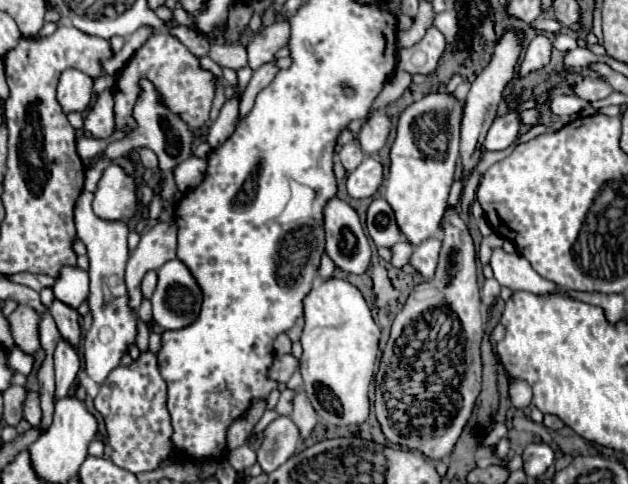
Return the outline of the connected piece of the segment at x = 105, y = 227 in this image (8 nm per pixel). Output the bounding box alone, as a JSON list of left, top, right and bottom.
[75,191,139,383]

